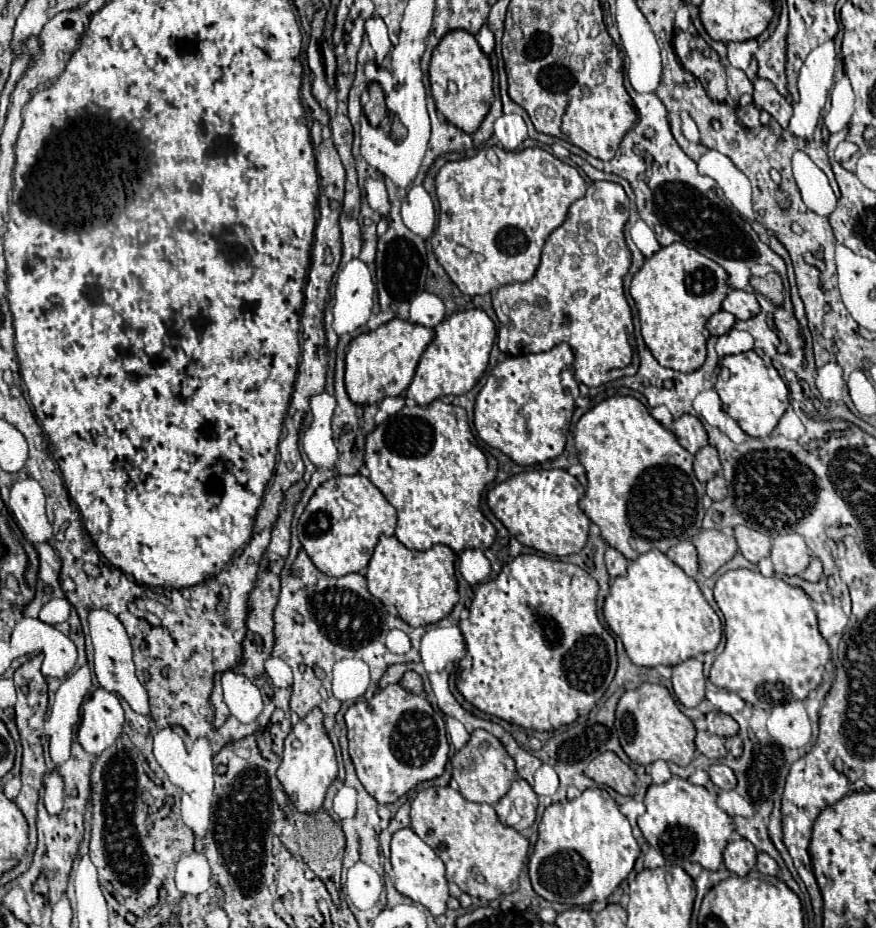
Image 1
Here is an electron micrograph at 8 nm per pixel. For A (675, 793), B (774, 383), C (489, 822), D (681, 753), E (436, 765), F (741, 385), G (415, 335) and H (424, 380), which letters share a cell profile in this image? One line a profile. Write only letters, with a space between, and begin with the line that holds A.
A
B F
C
D
E
G
H

